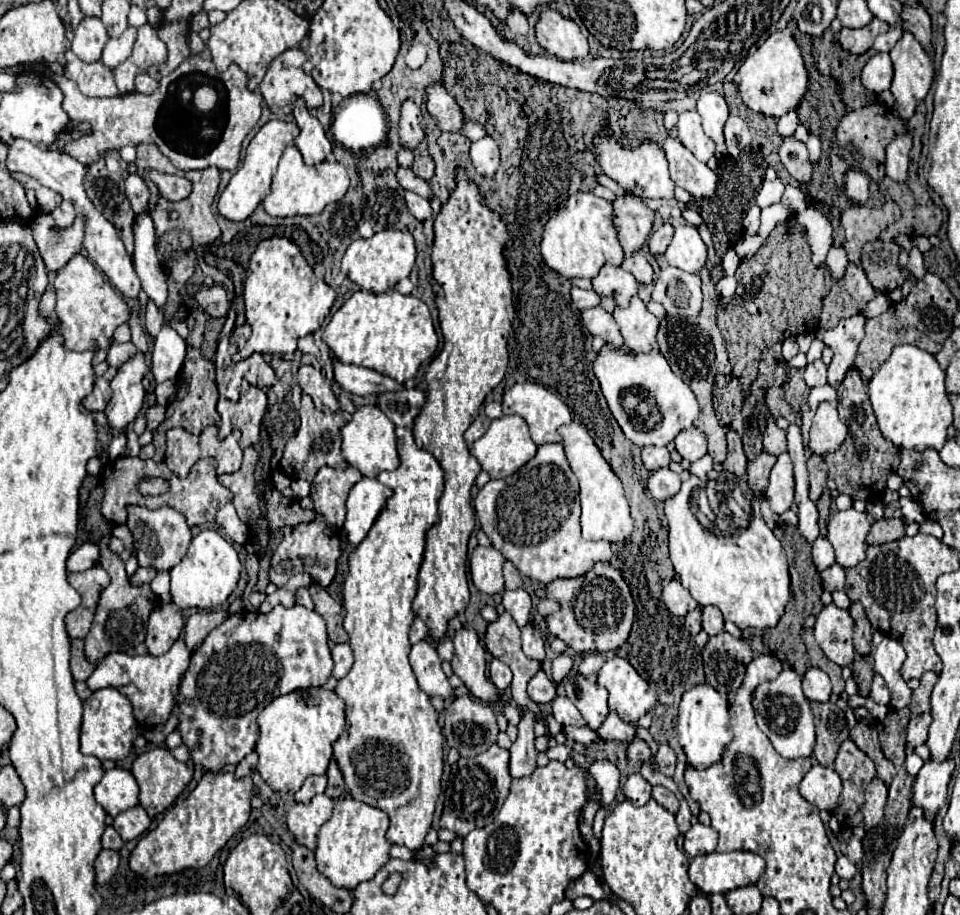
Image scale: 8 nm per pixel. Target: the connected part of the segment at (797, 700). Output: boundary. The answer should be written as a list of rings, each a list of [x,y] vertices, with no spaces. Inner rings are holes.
[[[793,669],[781,671],[781,675],[769,683],[763,683],[755,691],[753,709],[757,715],[759,729],[769,737],[775,751],[785,759],[811,757],[815,747],[815,723],[809,701],[801,691],[801,675]]]

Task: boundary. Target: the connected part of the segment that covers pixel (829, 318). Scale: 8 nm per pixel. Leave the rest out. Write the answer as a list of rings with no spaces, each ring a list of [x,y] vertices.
[[[849,263],[845,275],[833,285],[829,295],[823,299],[821,329],[833,329],[837,323],[849,315],[861,311],[875,297],[875,289],[869,283],[861,265]]]

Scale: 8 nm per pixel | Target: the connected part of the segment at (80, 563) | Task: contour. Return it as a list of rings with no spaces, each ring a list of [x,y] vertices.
[[[83,543],[67,559],[67,571],[85,571],[99,561],[99,547],[93,543]]]

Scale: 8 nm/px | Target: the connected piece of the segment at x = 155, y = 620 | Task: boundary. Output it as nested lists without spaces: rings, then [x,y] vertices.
[[[173,603],[159,605],[157,611],[149,617],[147,627],[147,651],[149,655],[163,655],[169,651],[169,647],[179,639],[183,631],[183,617],[181,609],[173,607]]]

